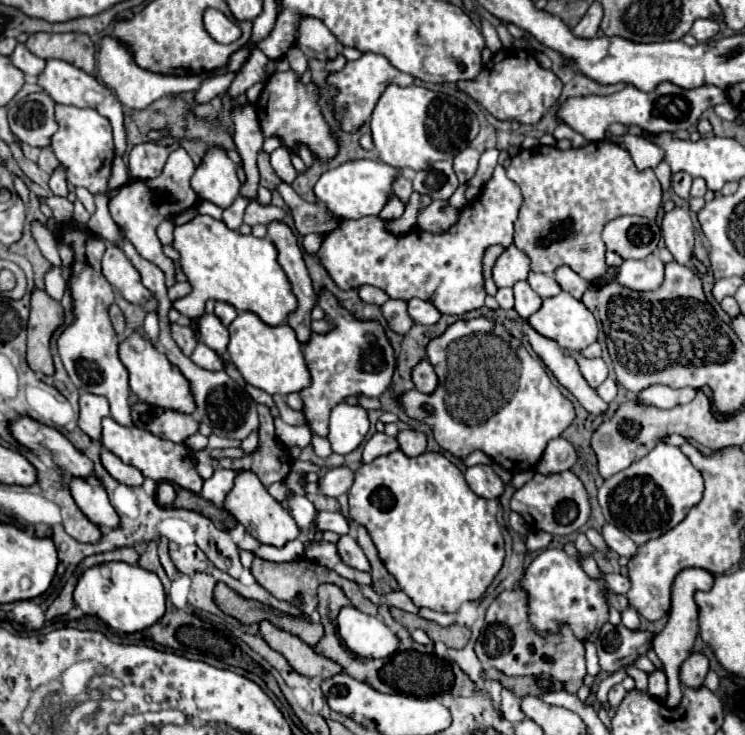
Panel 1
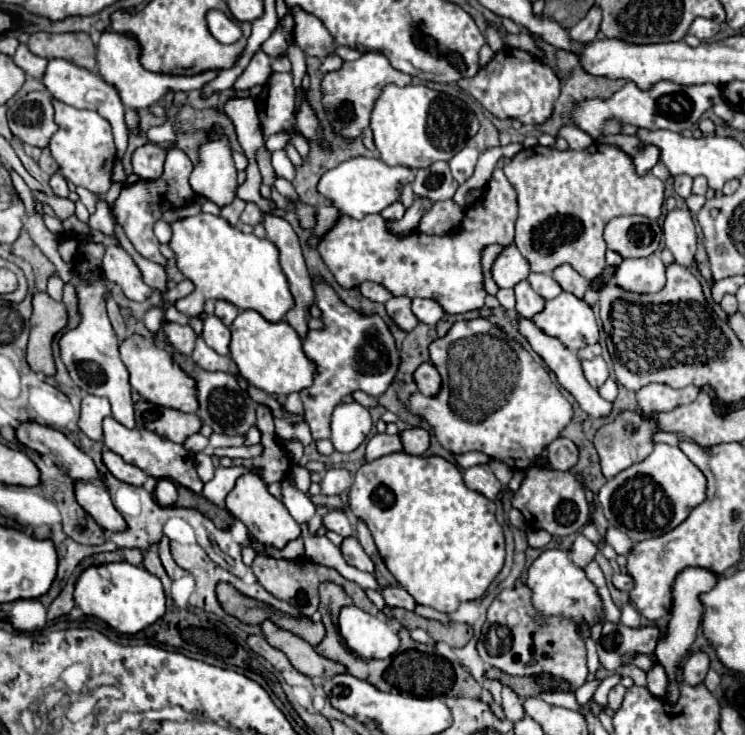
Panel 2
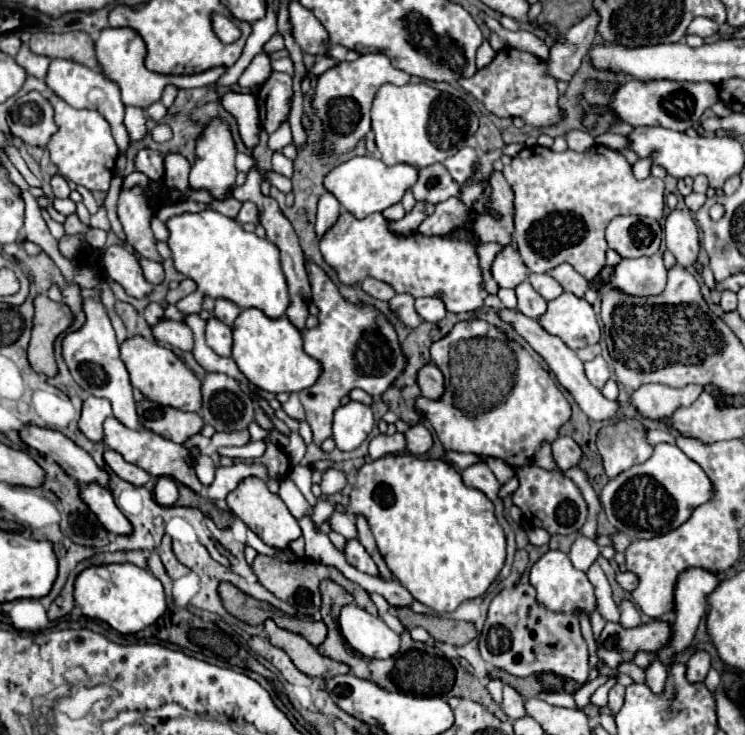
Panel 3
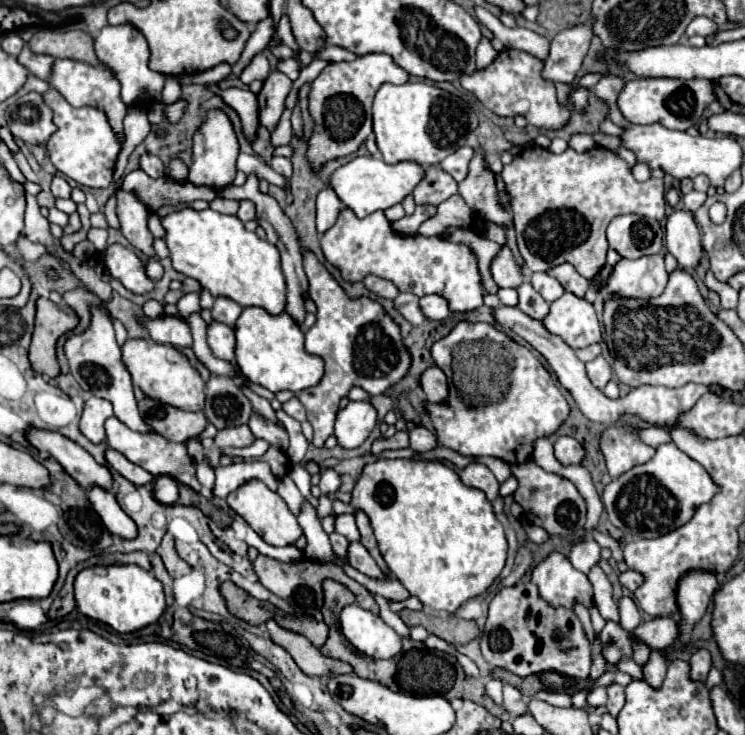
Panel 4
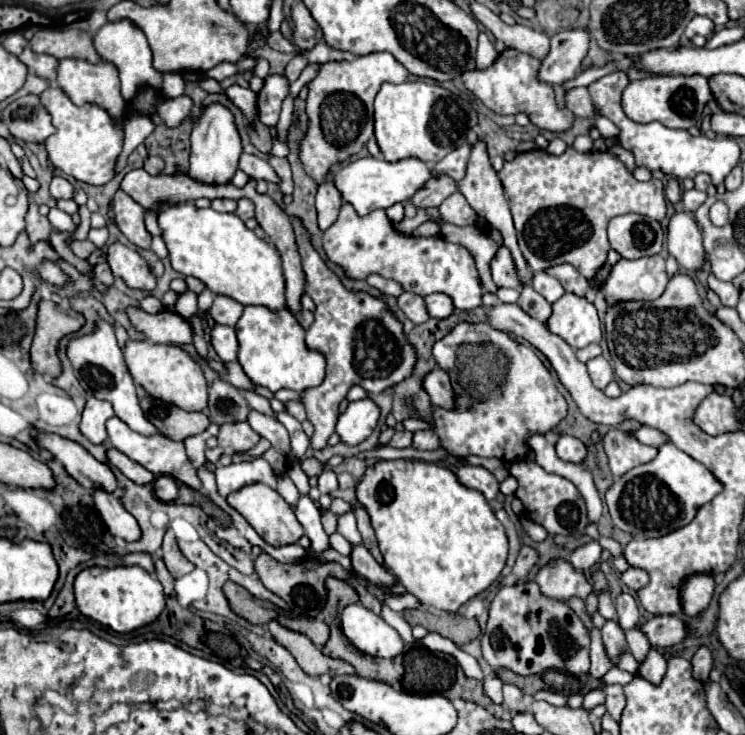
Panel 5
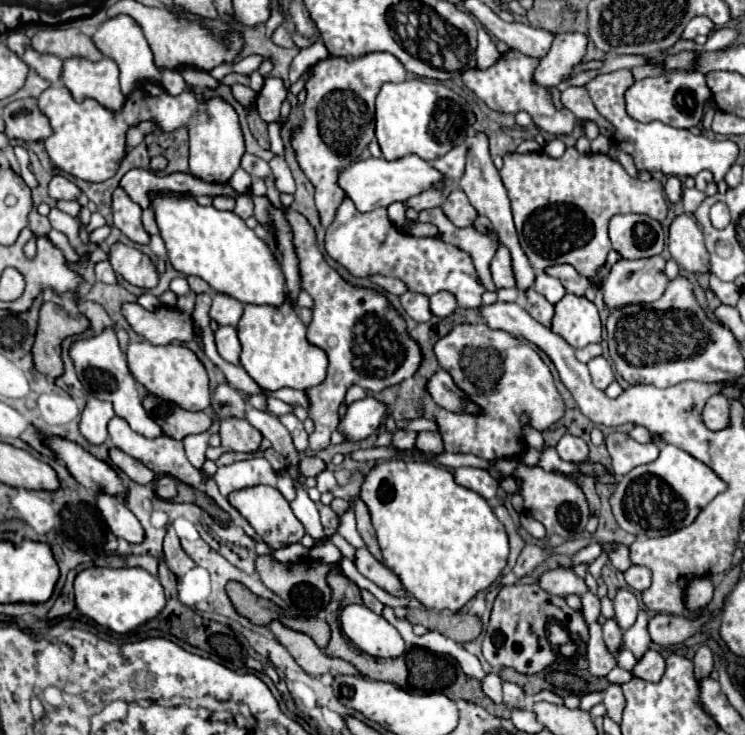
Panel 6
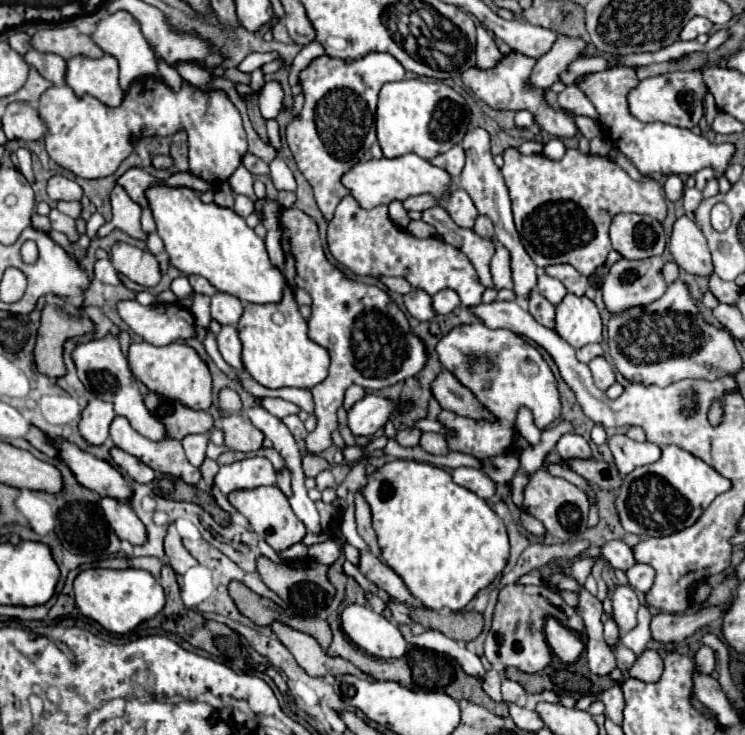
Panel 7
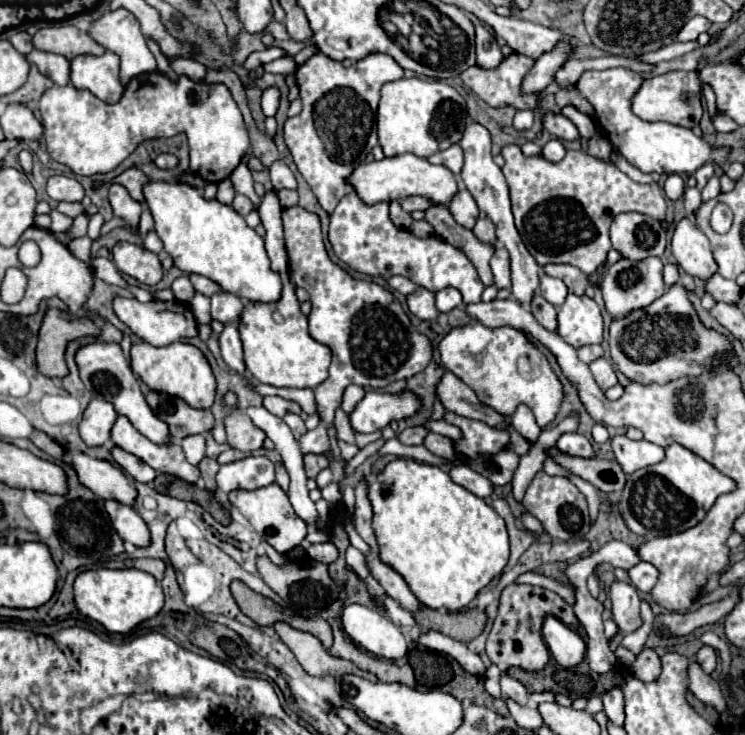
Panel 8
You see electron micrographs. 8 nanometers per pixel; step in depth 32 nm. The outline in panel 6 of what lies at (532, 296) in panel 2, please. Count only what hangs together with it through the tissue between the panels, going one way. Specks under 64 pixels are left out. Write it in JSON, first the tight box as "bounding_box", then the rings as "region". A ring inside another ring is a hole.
{"bounding_box":[524,288,554,326],"region":[[[530,288],[526,294],[524,294],[524,308],[528,310],[528,314],[538,320],[540,324],[544,326],[552,326],[552,316],[554,316],[554,306],[544,300],[544,296],[540,296],[534,288]]]}

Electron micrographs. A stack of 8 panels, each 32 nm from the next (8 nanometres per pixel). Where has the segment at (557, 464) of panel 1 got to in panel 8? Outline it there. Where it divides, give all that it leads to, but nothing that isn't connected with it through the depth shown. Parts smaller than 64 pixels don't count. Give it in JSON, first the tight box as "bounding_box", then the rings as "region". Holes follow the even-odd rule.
{"bounding_box":[556,432,594,458],"region":[[[568,432],[568,434],[562,434],[560,440],[556,442],[556,446],[564,452],[564,454],[570,454],[570,456],[582,456],[582,458],[592,458],[594,456],[594,448],[592,448],[592,442],[578,434],[578,432]]]}

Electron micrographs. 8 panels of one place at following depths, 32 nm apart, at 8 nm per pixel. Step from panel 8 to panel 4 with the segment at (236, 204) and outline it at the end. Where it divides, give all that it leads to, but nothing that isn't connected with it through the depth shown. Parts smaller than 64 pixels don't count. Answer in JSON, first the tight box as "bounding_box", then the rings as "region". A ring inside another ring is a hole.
{"bounding_box":[236,200,256,222],"region":[[[242,200],[240,202],[240,208],[238,208],[238,214],[236,214],[242,222],[248,222],[248,220],[254,220],[256,218],[256,210],[254,210],[254,204],[250,200]]]}

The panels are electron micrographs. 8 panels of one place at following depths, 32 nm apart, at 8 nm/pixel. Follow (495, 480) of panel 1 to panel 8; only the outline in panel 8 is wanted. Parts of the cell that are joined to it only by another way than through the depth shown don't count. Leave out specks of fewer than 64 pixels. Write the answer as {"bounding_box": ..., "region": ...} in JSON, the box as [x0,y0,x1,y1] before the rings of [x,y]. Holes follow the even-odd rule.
{"bounding_box":[450,464,494,498],"region":[[[460,464],[460,466],[452,466],[450,468],[450,478],[464,486],[466,490],[470,490],[472,494],[480,496],[480,498],[488,498],[494,490],[494,486],[490,484],[490,480],[486,480],[484,476],[480,476],[478,472],[474,472],[470,466],[466,464]]]}

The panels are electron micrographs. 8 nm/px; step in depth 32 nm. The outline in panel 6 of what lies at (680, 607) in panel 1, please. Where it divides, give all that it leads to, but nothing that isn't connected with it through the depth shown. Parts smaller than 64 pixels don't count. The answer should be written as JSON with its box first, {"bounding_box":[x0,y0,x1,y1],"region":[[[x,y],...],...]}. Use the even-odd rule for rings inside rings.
{"bounding_box":[688,576,712,610],"region":[[[704,576],[704,580],[692,580],[692,584],[688,584],[688,608],[690,610],[702,610],[706,608],[706,604],[712,598],[712,582],[708,576]]]}

